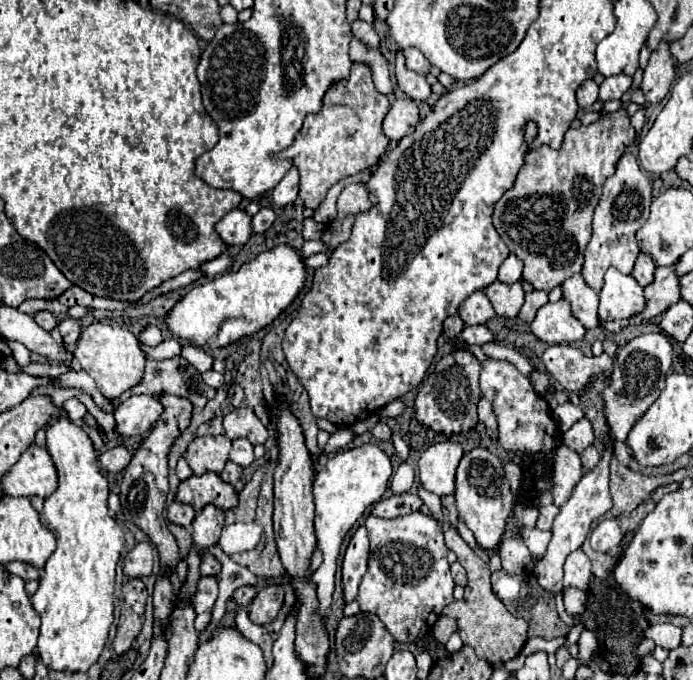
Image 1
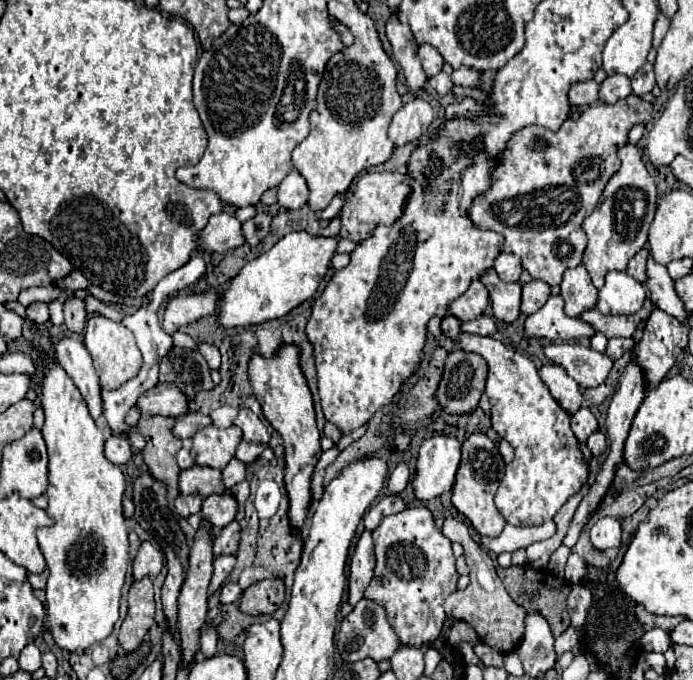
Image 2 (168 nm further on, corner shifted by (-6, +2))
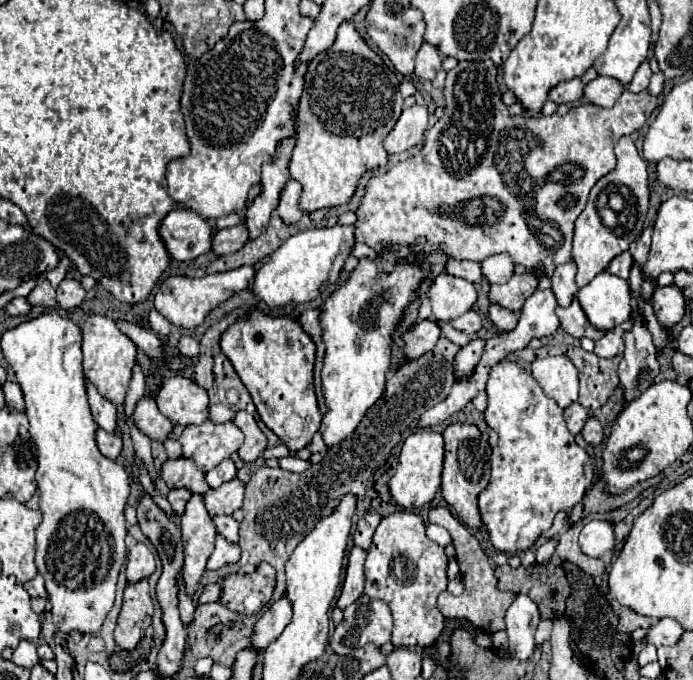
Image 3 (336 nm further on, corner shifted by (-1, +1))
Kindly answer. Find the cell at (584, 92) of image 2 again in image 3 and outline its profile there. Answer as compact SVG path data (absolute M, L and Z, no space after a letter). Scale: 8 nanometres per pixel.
M580 79L562 81L548 91L548 99L552 99L558 105L560 103L574 103L574 101L582 99L582 89L584 89L584 83Z

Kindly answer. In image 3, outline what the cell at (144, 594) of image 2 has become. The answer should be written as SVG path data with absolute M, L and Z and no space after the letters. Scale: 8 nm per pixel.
M144 579L138 583L130 583L124 589L124 603L114 631L114 641L122 649L132 651L144 637L144 631L150 627L152 615L154 615L154 603L150 597L148 581Z

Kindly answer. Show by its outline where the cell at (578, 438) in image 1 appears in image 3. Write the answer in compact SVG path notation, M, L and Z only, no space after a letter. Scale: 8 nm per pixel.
M576 401L576 403L572 403L572 405L568 405L566 409L564 409L564 419L566 419L566 423L568 423L568 429L570 429L570 433L580 433L582 431L582 427L584 427L584 423L586 423L586 419L588 419L588 411Z

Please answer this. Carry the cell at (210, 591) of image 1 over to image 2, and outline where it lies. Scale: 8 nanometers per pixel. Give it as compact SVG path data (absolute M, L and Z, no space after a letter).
M219 556L213 562L213 578L211 578L211 584L209 584L209 594L219 590L219 586L225 582L225 578L233 570L233 566L235 566L235 556Z

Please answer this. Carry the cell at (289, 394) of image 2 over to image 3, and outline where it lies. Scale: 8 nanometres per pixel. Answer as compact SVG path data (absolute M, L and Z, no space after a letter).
M254 309L248 317L236 319L222 335L220 349L234 365L246 385L264 425L274 431L292 451L306 447L318 431L322 413L314 393L316 345L292 317L270 317Z

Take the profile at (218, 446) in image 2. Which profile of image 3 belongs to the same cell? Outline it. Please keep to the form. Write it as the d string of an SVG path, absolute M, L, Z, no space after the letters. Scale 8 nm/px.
M208 419L202 425L188 425L178 441L182 445L182 455L192 459L198 469L206 473L240 449L244 433L234 421L212 423Z

